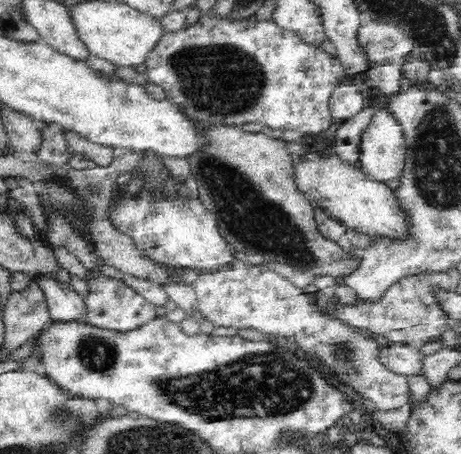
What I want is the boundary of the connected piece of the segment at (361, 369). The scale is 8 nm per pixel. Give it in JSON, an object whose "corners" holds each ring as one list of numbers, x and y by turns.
{"corners":[[236,259,226,269,218,270,218,272,201,273,192,286,197,295,196,309,202,313,205,320,212,322,215,327,225,326,229,330,254,328,262,331,268,338,280,341,292,337,301,350,311,355,310,358,319,360,322,367,329,368,337,380,354,388,363,399,372,400,376,404,376,410,380,410,380,412,396,410,396,408,400,408,400,406,409,402,407,377,390,372,380,364,380,361,375,357,377,342,374,342,371,338,359,336,357,330,352,326,343,325,335,317,333,308,324,310,319,308,318,305,312,304,308,294,300,292,300,287,296,287,284,276,268,269,268,267,252,265,249,261]]}

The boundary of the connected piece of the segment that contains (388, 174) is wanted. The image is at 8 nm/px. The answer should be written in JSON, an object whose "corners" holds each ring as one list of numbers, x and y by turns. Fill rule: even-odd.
{"corners":[[378,105,360,142,362,173,376,182,383,183,399,178,405,168,406,152,408,152,408,145,406,145,402,125,393,117,389,109,379,109]]}

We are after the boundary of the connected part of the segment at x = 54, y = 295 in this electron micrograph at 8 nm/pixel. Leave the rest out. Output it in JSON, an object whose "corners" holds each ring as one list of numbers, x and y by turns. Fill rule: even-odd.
{"corners":[[39,277,35,280,45,293,51,322,87,324,89,309,86,297,82,297,70,285,63,285,53,278]]}

